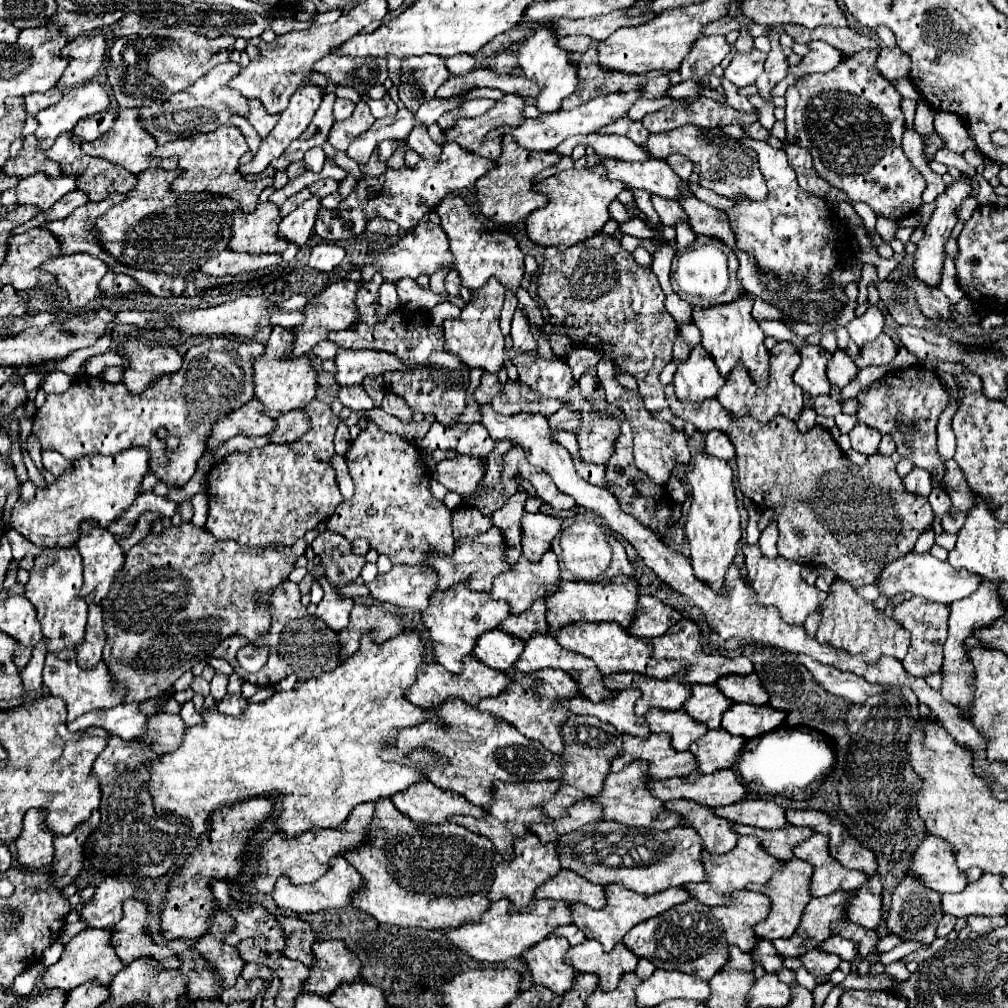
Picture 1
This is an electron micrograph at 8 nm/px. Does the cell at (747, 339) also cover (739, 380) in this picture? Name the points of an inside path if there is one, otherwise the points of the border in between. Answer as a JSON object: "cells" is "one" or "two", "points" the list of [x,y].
{"cells":"two","points":[[726,379],[741,363],[747,369],[749,376],[755,381],[756,387],[766,388],[769,377],[770,353]]}

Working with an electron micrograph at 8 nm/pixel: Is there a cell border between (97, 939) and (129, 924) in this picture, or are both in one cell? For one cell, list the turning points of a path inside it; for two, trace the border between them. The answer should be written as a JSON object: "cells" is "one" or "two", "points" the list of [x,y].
{"cells":"two","points":[[111,927],[111,946],[113,946],[113,948],[115,949],[115,954],[119,956],[119,958],[123,961],[124,965]]}

